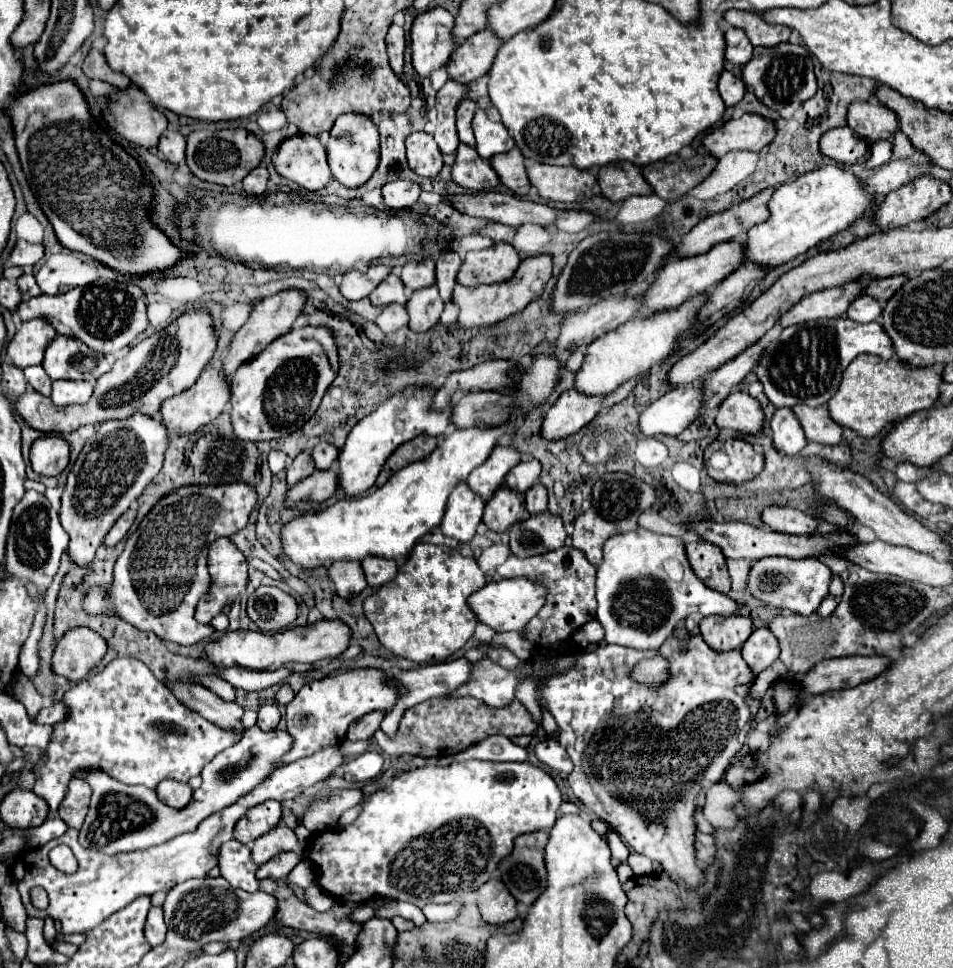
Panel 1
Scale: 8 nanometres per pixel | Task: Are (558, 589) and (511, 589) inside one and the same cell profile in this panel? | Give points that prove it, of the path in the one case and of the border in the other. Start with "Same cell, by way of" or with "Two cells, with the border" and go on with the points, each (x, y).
Two cells, with the border (503, 579), (526, 576), (546, 586), (548, 590), (545, 605), (525, 626), (524, 631), (521, 632)

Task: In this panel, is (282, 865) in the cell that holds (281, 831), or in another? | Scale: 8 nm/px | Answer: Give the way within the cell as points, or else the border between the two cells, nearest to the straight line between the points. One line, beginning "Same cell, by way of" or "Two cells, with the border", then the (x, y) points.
Two cells, with the border (258, 867), (271, 860), (271, 858), (285, 852), (294, 852), (301, 858)

